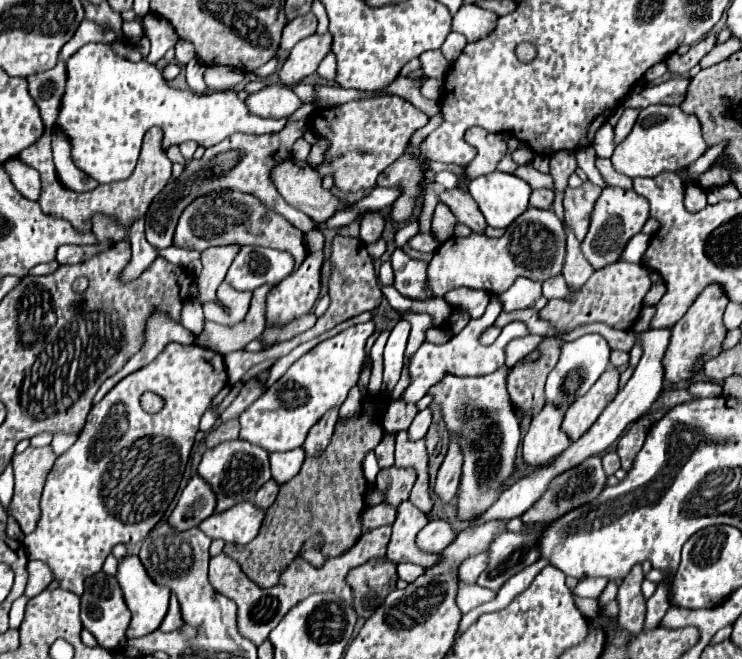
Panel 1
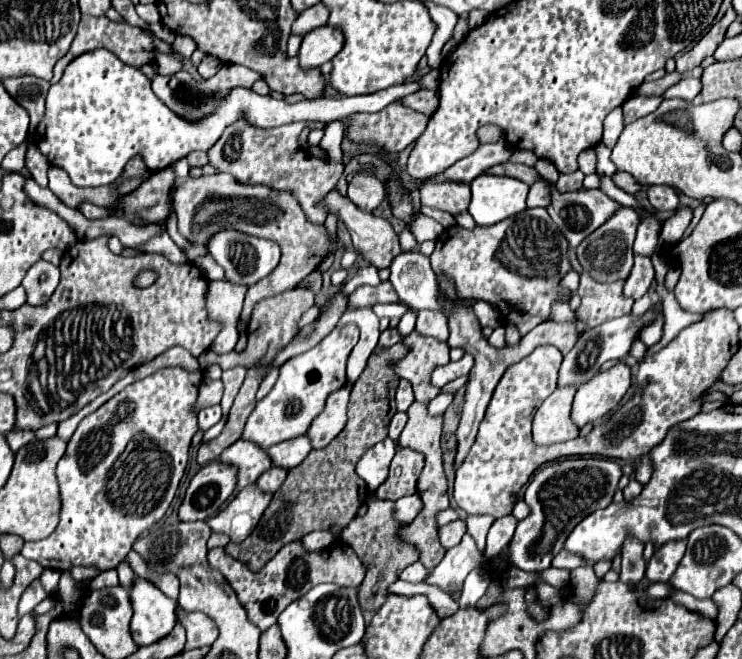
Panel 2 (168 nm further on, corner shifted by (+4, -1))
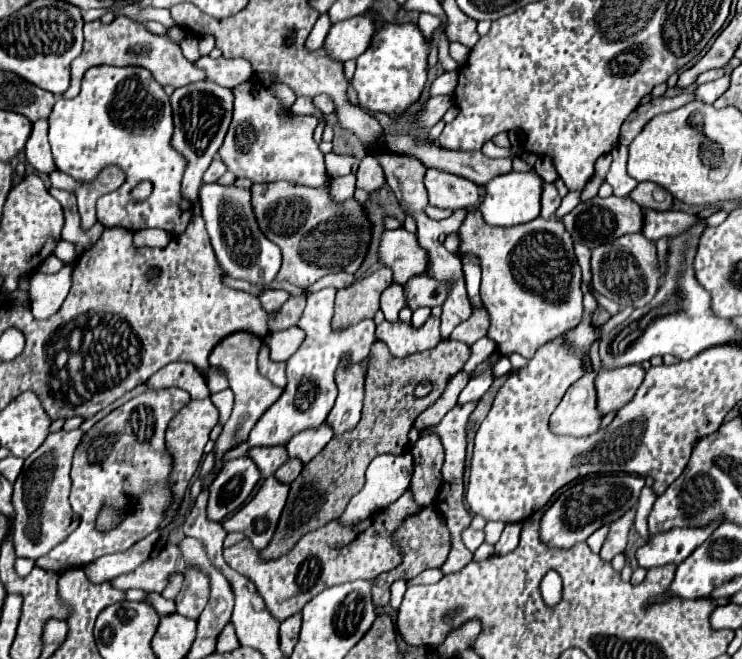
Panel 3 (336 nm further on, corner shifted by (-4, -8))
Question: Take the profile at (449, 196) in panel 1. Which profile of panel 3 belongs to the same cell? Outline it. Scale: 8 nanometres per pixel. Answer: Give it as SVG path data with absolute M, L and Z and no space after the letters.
M428 168L424 176L424 184L428 190L430 206L460 210L472 208L478 204L480 188L462 176L452 176L448 172L440 172L436 168Z

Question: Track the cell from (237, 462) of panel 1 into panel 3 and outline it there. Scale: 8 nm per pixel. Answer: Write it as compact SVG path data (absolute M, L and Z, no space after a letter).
M272 446L272 448L250 448L248 456L260 468L262 480L274 476L274 472L288 460L286 446Z

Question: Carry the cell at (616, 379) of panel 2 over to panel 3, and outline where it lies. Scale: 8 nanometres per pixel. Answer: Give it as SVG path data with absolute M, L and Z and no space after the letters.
M638 364L616 368L612 372L598 372L596 376L598 412L600 414L618 412L624 404L628 404L634 398L642 380L644 368Z

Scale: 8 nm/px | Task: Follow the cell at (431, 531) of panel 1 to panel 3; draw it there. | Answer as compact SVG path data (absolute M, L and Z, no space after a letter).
M466 528L462 530L462 542L464 546L474 552L482 542L484 542L484 532L482 530L472 530L472 528Z

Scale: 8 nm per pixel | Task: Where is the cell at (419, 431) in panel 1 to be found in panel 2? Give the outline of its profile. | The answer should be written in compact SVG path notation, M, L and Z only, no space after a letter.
M440 393L436 399L432 399L432 401L428 403L430 413L434 413L434 415L436 415L436 413L444 413L452 401L454 401L454 393Z

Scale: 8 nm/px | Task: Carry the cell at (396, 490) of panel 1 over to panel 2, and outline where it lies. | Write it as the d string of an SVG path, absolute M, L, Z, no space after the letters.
M398 447L390 465L388 479L374 491L376 499L398 501L416 493L416 481L424 467L424 455L408 447Z

